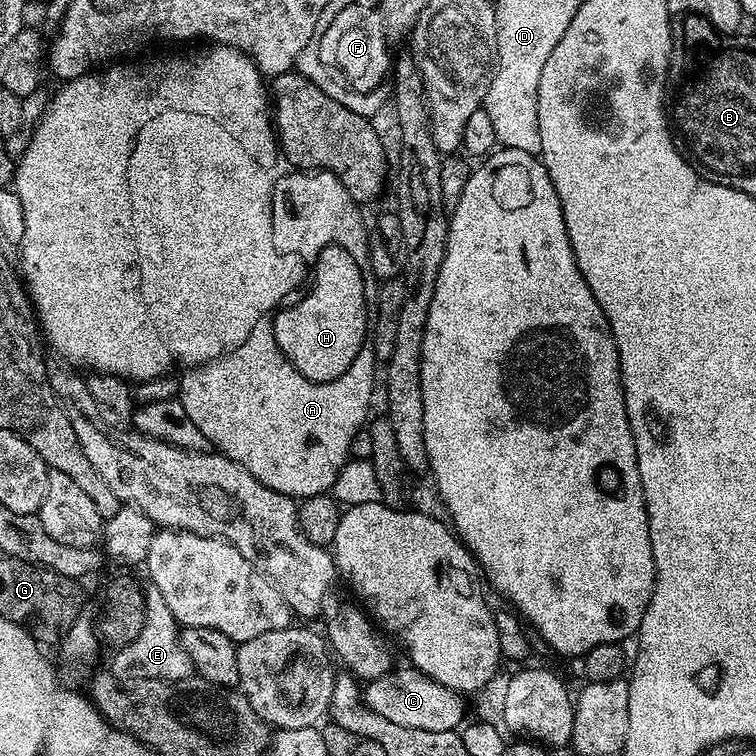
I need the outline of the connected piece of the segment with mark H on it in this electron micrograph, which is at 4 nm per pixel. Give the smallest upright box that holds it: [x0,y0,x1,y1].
[272,244,370,383]

